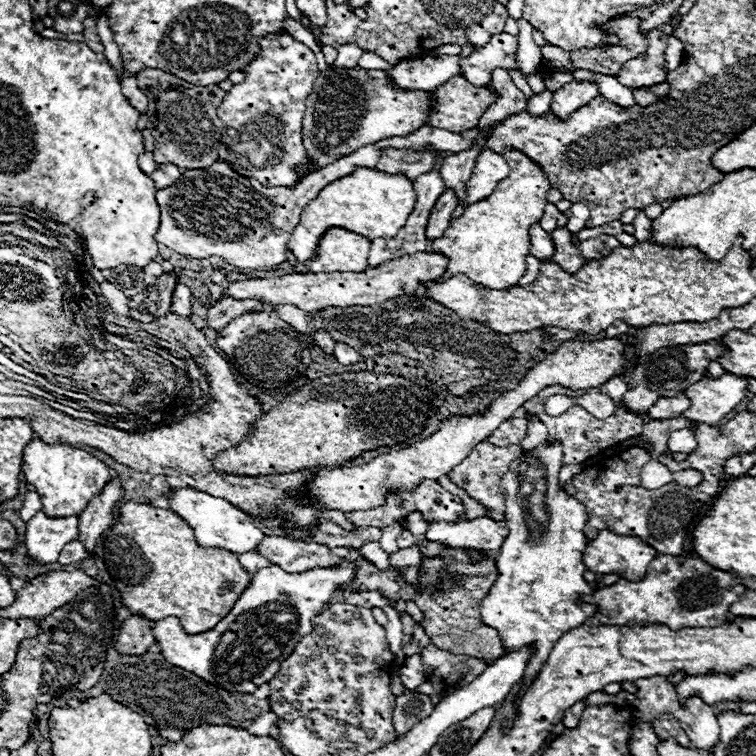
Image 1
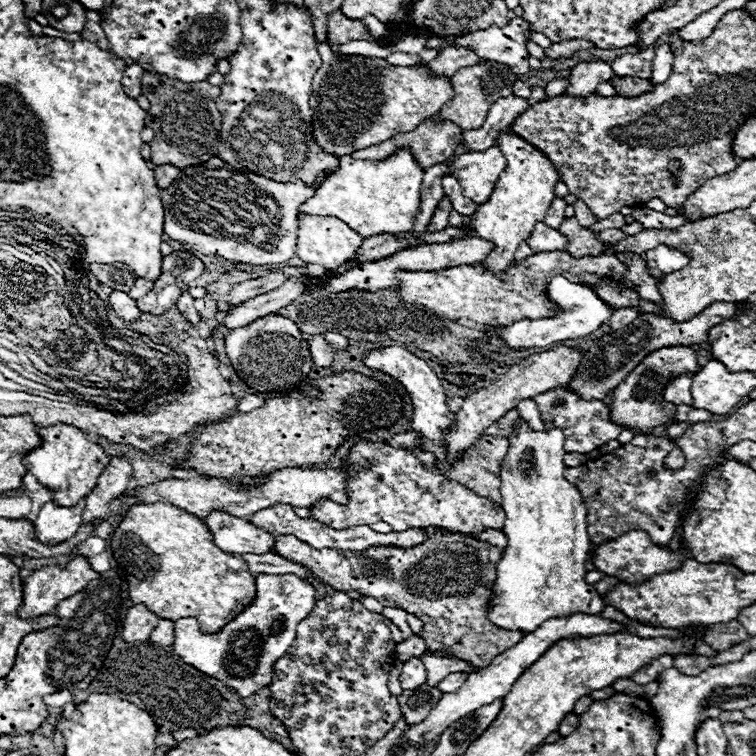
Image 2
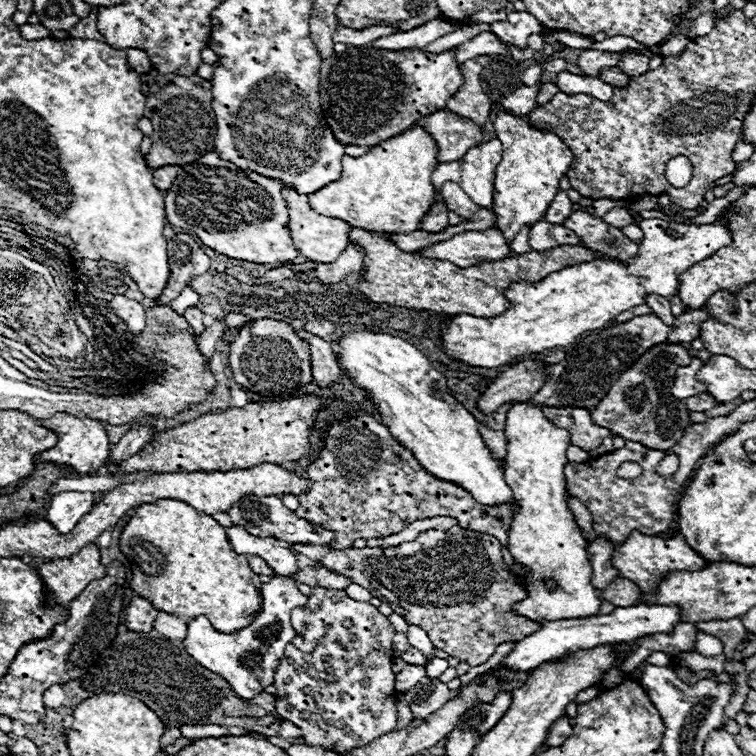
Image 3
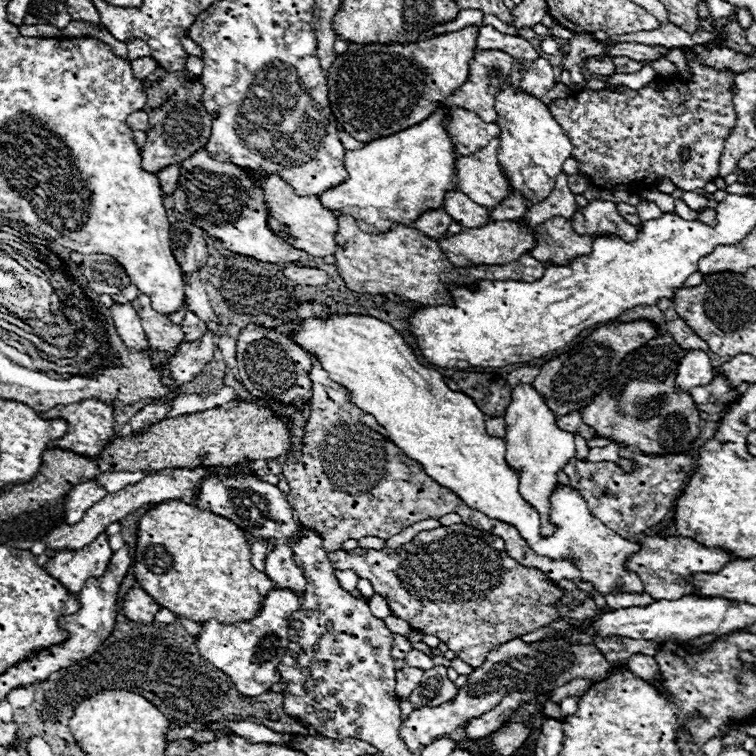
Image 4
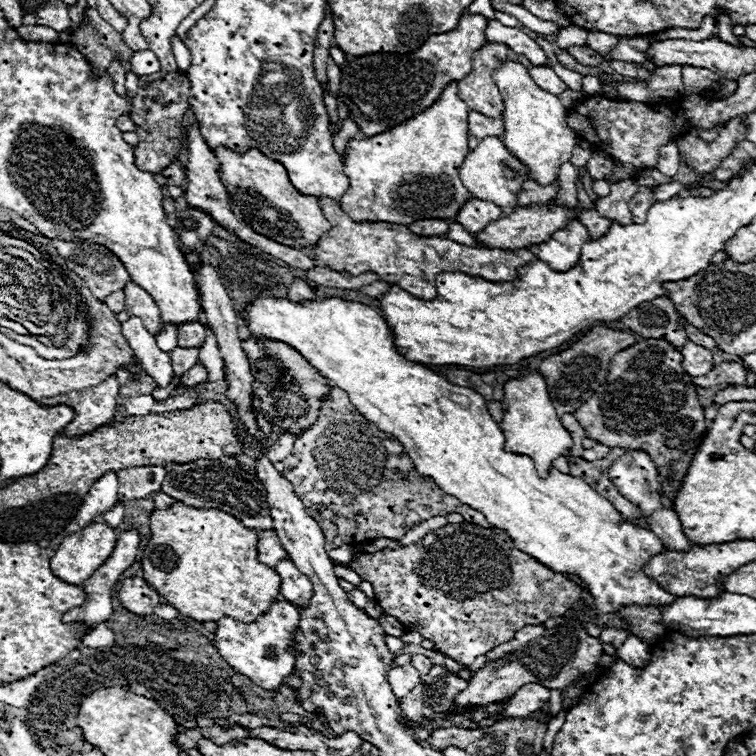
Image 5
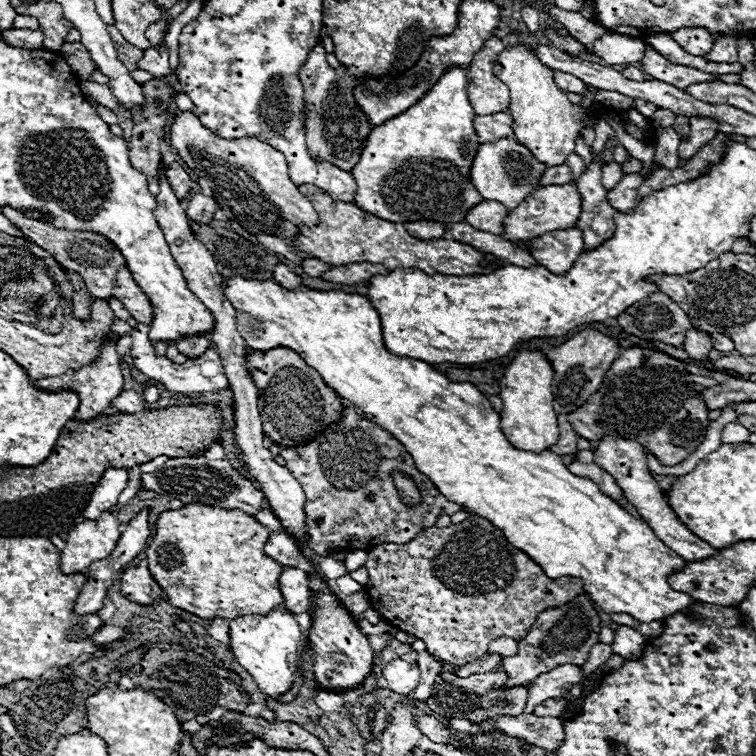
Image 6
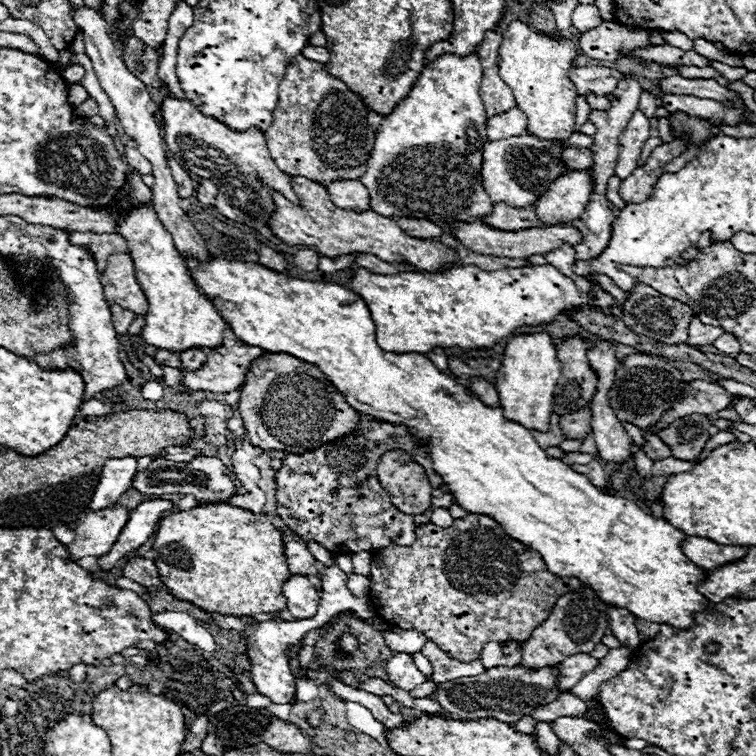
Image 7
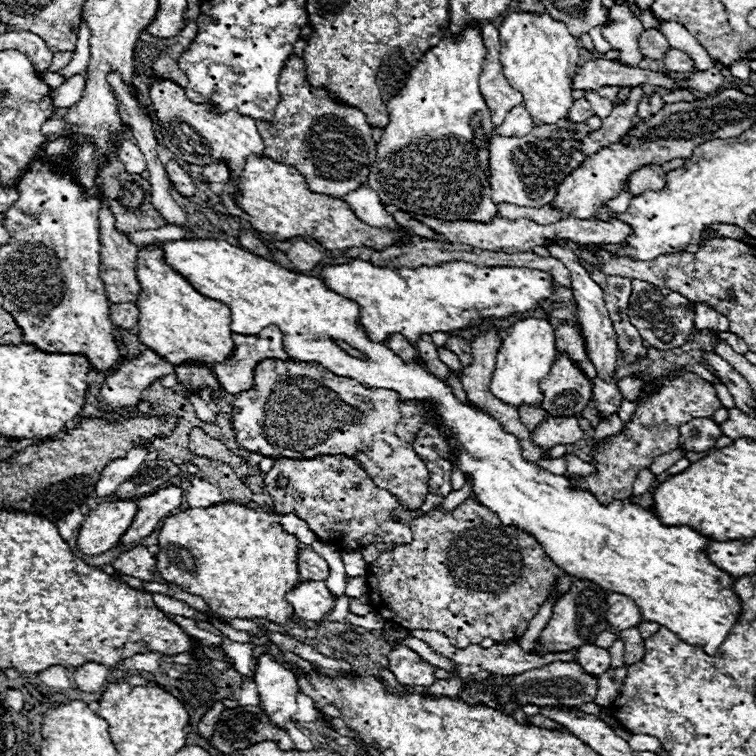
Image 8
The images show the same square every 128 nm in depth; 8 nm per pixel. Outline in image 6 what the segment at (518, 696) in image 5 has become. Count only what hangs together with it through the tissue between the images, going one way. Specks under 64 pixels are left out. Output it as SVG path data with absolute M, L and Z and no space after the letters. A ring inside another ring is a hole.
M562 664L560 668L538 676L530 684L530 696L526 702L526 714L532 714L534 706L548 700L548 698L560 698L566 690L570 690L574 684L582 682L582 670L574 664Z

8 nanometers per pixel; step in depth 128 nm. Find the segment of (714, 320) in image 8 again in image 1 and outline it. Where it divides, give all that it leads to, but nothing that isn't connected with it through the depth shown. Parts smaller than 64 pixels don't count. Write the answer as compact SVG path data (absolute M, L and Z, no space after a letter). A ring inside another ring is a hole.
M680 392L678 396L672 396L672 398L662 396L662 398L650 408L648 416L650 416L652 420L666 420L666 418L672 418L672 416L682 414L682 412L688 410L688 408L690 408L690 400L688 400L688 396L684 396L684 392Z

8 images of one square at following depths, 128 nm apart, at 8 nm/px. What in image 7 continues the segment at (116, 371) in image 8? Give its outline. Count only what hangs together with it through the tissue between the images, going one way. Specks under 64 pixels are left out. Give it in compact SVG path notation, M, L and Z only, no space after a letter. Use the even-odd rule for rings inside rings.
M158 350L154 360L162 366L172 366L172 368L180 368L180 356L178 354L172 354L168 350Z

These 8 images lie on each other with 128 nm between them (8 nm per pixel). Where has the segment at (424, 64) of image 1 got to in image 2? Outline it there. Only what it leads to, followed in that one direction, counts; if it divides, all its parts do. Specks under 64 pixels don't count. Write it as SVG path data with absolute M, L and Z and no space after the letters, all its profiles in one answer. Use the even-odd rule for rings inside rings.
M458 46L458 48L446 48L436 60L428 62L428 68L438 76L452 76L460 68L474 66L478 60L480 58L474 50L470 50L468 46Z

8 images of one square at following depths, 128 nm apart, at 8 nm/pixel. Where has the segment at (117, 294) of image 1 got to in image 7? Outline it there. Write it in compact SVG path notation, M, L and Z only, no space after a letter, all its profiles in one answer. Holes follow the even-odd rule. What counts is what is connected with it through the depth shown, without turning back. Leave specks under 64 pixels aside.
M224 340L220 348L206 352L206 364L198 372L184 372L182 382L190 390L208 390L226 394L238 390L248 372L248 364L262 356L264 348L252 348L240 340Z

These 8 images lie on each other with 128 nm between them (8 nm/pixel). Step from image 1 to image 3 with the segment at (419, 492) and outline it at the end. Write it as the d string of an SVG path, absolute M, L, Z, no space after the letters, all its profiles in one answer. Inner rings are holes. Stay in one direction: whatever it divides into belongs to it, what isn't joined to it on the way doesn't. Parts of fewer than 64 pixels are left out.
M356 412L344 420L334 420L326 428L324 448L316 460L302 470L310 480L310 492L300 498L296 516L320 524L324 530L336 532L330 548L350 548L358 538L376 538L396 534L408 524L434 516L456 518L466 530L486 532L496 536L502 546L508 546L512 526L512 510L508 506L482 506L464 488L438 480L428 474L410 450L396 444L386 426L366 412Z

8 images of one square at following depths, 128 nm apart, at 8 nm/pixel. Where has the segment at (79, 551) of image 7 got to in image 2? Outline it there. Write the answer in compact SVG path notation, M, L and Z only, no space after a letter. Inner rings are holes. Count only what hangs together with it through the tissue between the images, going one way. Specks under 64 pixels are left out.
M74 556L72 560L66 560L64 564L40 568L40 570L32 572L28 578L24 578L24 602L22 602L22 608L20 608L20 616L22 618L36 618L36 616L42 616L42 614L52 614L52 612L56 612L58 604L64 598L74 596L88 582L92 582L96 578L100 578L100 574L92 570L86 556Z

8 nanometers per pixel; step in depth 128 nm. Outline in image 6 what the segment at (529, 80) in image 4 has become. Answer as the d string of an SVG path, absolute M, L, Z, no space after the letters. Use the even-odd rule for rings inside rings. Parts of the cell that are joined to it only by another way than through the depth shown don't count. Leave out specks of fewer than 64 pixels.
M556 72L556 84L562 88L562 90L566 90L566 92L574 92L574 94L584 94L584 92L588 92L588 90L592 90L592 92L598 92L596 88L592 88L592 86L588 86L584 80L580 80L580 78L576 78L576 76L572 76L572 74L568 74L568 72Z

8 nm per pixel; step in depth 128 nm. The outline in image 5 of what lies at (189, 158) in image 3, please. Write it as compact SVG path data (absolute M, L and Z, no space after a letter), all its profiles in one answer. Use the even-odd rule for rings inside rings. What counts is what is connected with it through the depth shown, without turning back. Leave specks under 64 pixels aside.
M156 72L150 76L140 76L136 96L132 98L130 118L136 124L136 134L140 142L134 146L136 166L144 172L160 174L180 152L180 142L186 138L186 128L182 126L182 114L188 108L190 82L184 72Z

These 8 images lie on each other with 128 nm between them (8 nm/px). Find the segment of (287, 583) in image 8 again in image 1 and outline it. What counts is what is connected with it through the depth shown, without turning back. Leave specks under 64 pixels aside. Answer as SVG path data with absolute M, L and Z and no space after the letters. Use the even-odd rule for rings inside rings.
M126 502L120 506L118 524L104 538L104 564L116 580L122 602L132 614L142 614L148 620L176 616L188 634L202 634L214 628L250 584L250 574L242 568L236 554L222 548L198 546L192 528L176 512L138 502Z

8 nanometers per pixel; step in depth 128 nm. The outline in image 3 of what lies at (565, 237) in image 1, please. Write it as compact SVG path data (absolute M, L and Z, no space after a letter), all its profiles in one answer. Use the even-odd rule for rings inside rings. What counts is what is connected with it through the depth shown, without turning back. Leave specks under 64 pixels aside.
M576 210L570 214L570 218L564 222L564 226L568 226L568 230L576 232L576 236L582 240L582 244L594 252L606 254L606 256L622 260L622 262L638 256L636 242L632 242L628 236L624 236L620 228L614 228L612 224L604 222L602 218L596 218L594 214ZM648 296L648 302L646 302L654 314L658 314L662 318L664 324L672 326L674 324L674 316L670 312L670 302L664 298L664 296Z

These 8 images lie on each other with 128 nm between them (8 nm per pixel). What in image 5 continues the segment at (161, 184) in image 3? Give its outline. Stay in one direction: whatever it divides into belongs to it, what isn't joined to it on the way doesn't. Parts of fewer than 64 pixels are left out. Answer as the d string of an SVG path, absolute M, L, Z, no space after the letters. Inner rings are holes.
M172 162L164 172L166 176L166 190L172 198L180 198L184 196L184 180L186 180L186 174L184 174L184 168L176 162Z

